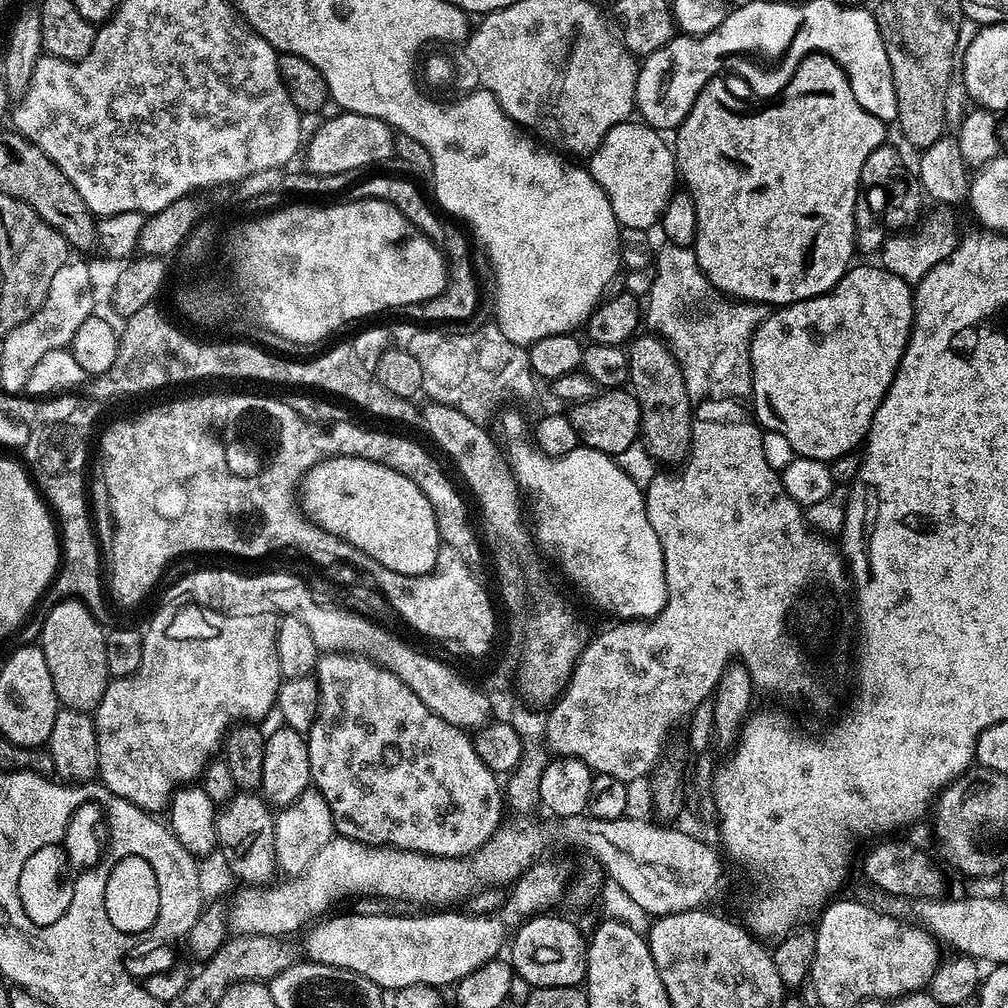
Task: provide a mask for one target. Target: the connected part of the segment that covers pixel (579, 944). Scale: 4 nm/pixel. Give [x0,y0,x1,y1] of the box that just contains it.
[510,914,588,988]

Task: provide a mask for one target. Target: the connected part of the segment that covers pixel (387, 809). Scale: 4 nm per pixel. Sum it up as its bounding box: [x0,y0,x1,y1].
[306,652,506,860]

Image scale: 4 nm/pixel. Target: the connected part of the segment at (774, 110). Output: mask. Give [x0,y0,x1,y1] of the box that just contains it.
[674,52,886,306]

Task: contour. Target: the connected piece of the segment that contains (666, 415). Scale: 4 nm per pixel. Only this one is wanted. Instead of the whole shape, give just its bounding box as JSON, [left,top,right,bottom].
[628,334,694,466]

